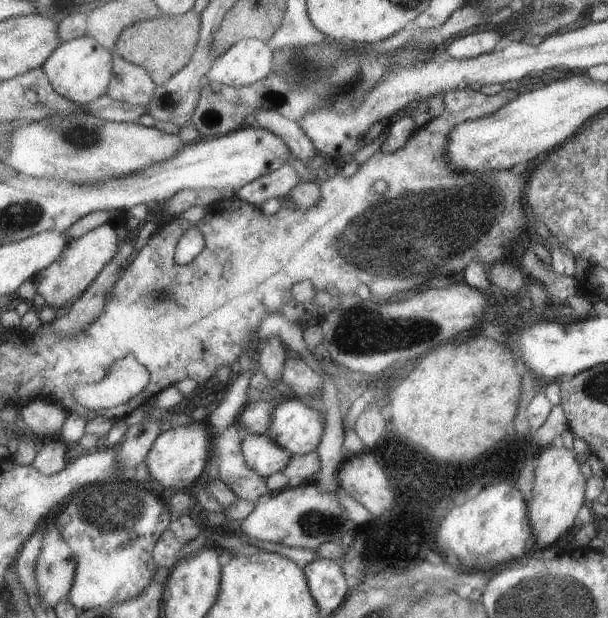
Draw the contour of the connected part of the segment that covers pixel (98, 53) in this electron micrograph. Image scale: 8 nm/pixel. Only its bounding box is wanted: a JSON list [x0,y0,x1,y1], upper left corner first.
[43,35,114,105]

